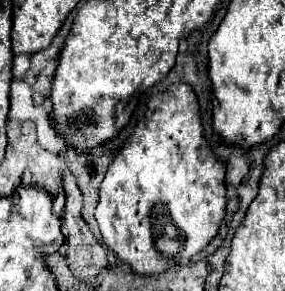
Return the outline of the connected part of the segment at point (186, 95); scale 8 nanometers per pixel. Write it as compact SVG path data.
M180 83L162 95L152 95L144 119L134 127L128 143L116 155L100 185L96 221L104 243L122 263L128 263L136 275L166 273L180 263L182 249L184 255L196 255L216 237L226 211L224 173L224 163L212 155L202 135L198 101L192 87Z

